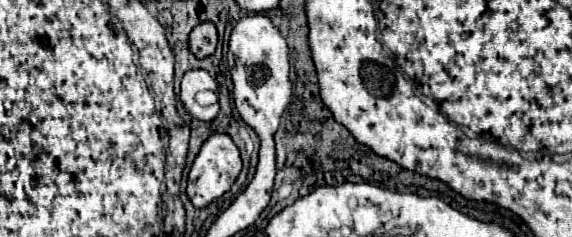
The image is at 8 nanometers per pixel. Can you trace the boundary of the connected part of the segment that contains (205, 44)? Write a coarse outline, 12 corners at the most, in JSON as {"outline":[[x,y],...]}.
{"outline":[[199,23],[189,35],[189,49],[197,59],[213,55],[217,29]]}

